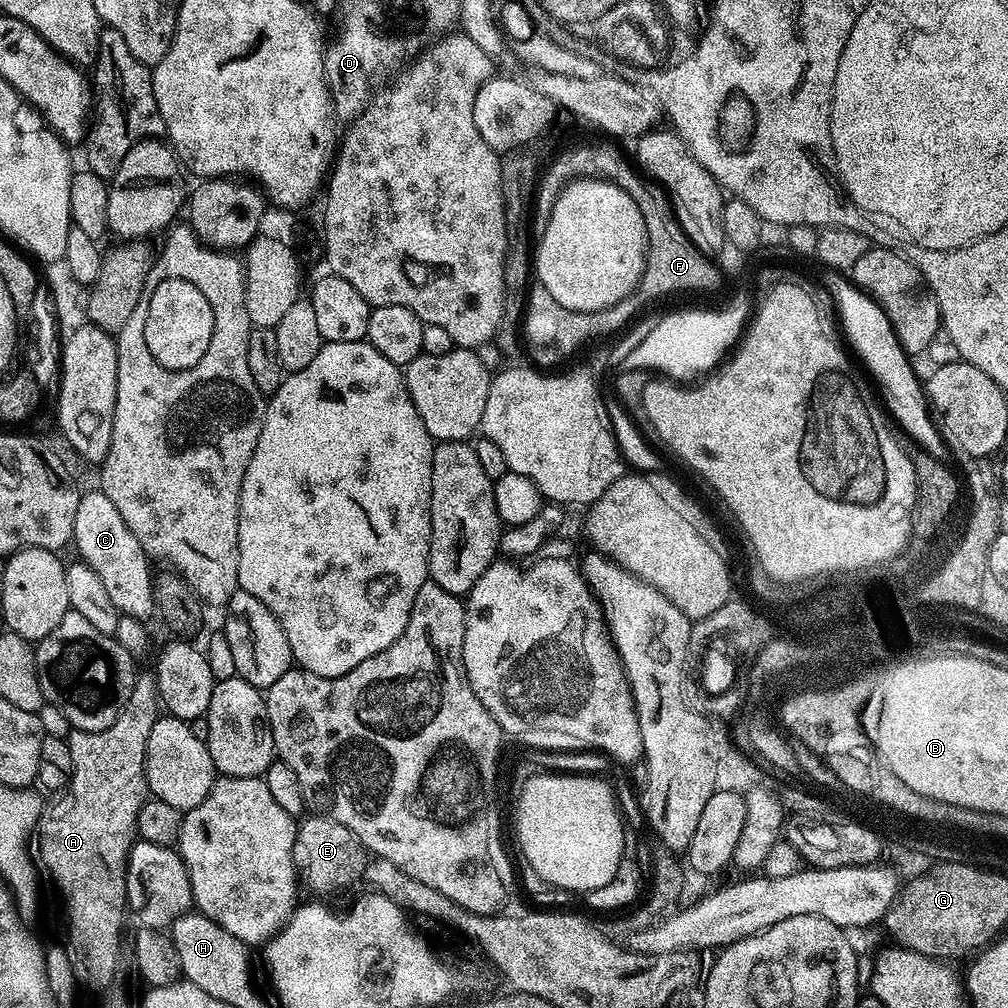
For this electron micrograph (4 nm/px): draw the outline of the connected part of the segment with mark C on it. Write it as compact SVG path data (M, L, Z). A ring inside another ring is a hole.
M99 490L85 491L78 502L78 514L74 518L72 531L74 548L80 551L79 559L102 578L102 586L110 593L114 606L126 616L143 622L153 618L156 609L155 594L153 592L154 571L148 555L142 550L138 538L122 522L122 514L118 514L114 502L106 498L106 494Z

